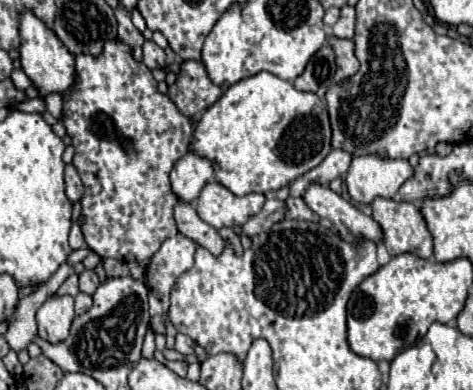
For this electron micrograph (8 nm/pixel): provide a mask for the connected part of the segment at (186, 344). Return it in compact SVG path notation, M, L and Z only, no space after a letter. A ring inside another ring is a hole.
M176 334L176 344L174 344L174 350L188 356L194 352L194 340L186 334Z

